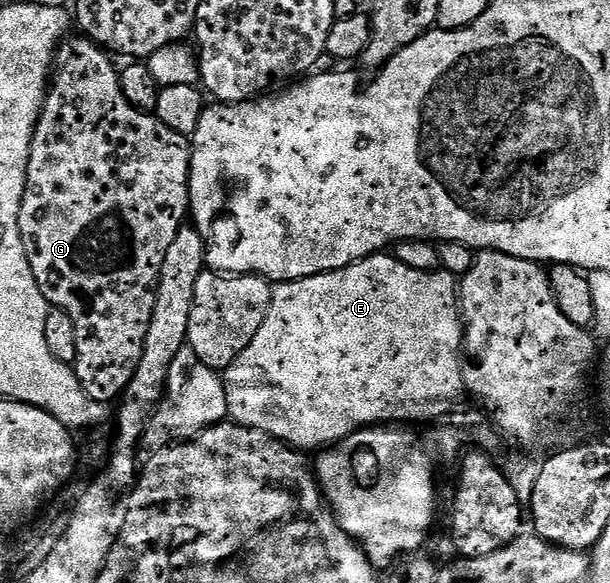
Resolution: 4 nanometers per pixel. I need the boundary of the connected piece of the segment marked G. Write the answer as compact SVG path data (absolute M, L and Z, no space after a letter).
M75 35L60 44L55 55L53 76L49 82L47 97L43 100L43 110L33 131L27 168L27 186L19 216L21 239L27 252L29 267L37 279L37 287L41 287L41 295L45 295L49 303L57 302L58 308L64 309L77 327L77 355L73 362L77 379L83 390L91 396L92 401L104 403L115 403L122 398L137 371L137 363L141 363L145 335L149 335L149 323L153 319L153 311L157 303L161 263L165 263L165 254L169 252L169 246L173 243L173 239L177 239L177 231L184 228L189 217L191 196L187 184L191 174L193 148L192 138L188 134L173 131L173 127L165 127L165 123L161 123L161 119L154 113L141 111L133 107L129 99L125 99L125 91L121 91L119 69L111 61L114 61L112 54L103 46L95 44L90 37Z

